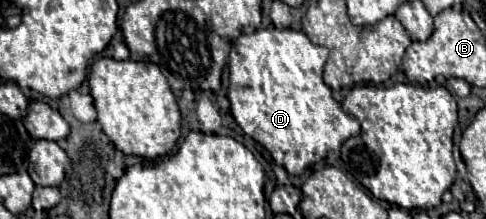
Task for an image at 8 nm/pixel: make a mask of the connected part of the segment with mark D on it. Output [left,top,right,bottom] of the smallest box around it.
[227,28,361,176]

